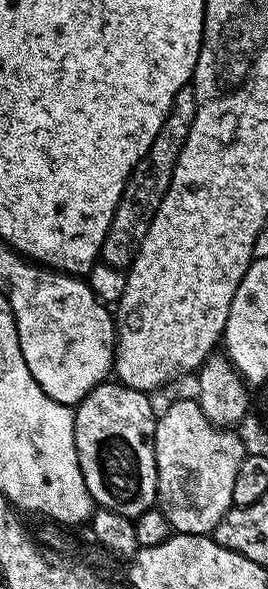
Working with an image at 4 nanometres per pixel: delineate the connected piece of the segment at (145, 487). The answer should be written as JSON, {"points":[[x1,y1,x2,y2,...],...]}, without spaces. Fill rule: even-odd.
{"points":[[105,383,94,386,74,409,74,443,78,451,78,463,93,502,99,508,118,511,118,515,133,519,157,504,155,435,158,413,152,410,152,401,148,397,151,396,143,389]]}

